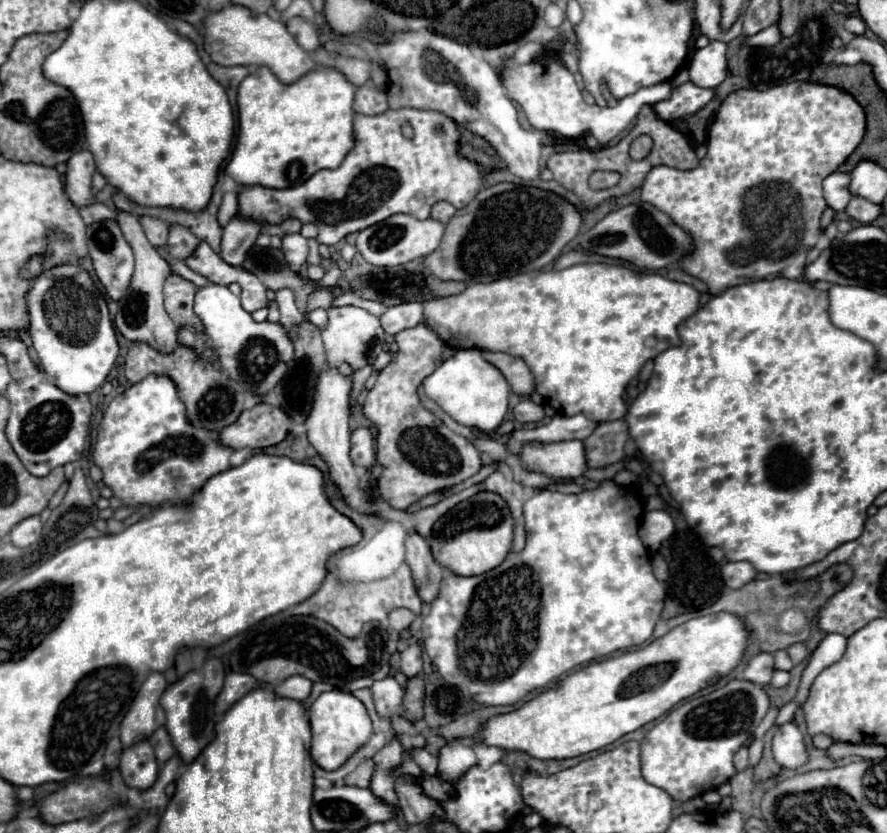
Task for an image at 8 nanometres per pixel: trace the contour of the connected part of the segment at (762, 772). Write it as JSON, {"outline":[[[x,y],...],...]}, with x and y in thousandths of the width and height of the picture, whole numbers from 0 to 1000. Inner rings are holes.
{"outline":[[[870,872],[870,874],[864,879],[864,884],[861,884],[861,908],[859,908],[859,912],[855,915],[855,920],[850,922],[850,934],[855,934],[855,936],[875,932],[875,929],[879,927],[879,920],[877,920],[875,912],[870,910],[870,900],[868,900],[870,884],[873,884],[875,876],[877,876],[877,872]]]}

